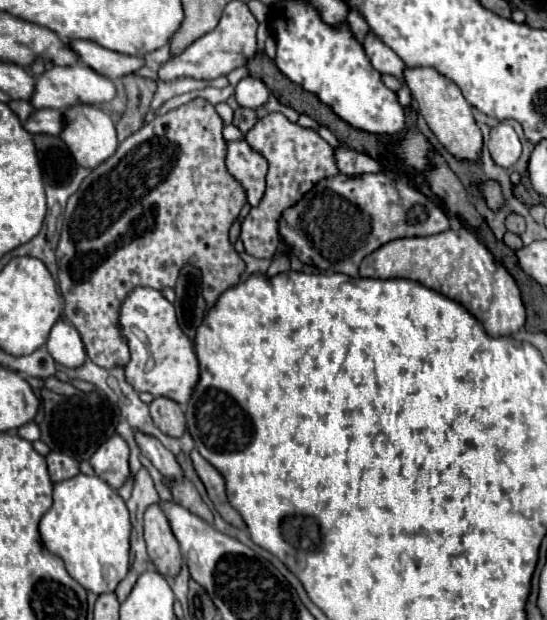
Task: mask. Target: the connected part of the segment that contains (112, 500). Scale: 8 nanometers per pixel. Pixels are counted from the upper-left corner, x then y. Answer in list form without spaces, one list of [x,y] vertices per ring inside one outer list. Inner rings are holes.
[[[75,475],[53,487],[53,505],[41,517],[39,533],[45,549],[63,559],[67,573],[97,595],[115,591],[129,569],[129,511],[125,501],[99,477]]]

